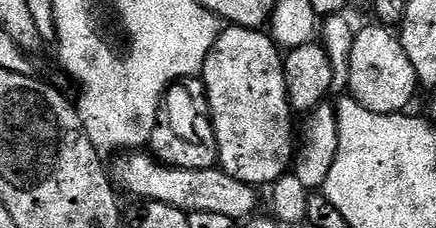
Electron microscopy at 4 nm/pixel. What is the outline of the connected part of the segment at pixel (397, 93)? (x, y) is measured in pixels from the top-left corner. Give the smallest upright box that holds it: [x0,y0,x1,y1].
[348,24,419,114]

